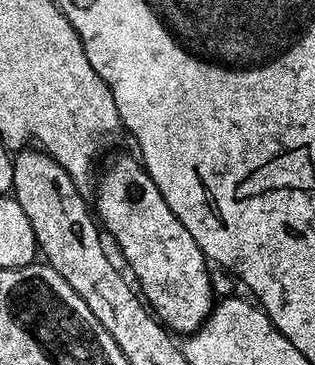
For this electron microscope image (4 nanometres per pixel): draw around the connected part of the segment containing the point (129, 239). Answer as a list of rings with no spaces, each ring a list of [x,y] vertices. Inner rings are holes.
[[[132,157],[110,162],[108,170],[99,174],[95,186],[95,216],[103,232],[116,240],[125,263],[132,268],[131,276],[140,280],[138,289],[148,308],[173,334],[194,333],[214,308],[209,262],[198,243],[194,243],[194,235],[182,227],[166,199],[162,199],[154,179],[150,179],[141,162]]]

